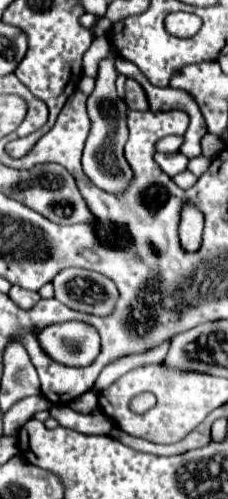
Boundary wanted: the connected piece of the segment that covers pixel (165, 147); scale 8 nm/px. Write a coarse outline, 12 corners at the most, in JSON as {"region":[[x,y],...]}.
{"region":[[166,136],[158,142],[160,152],[176,152],[182,136]]}

